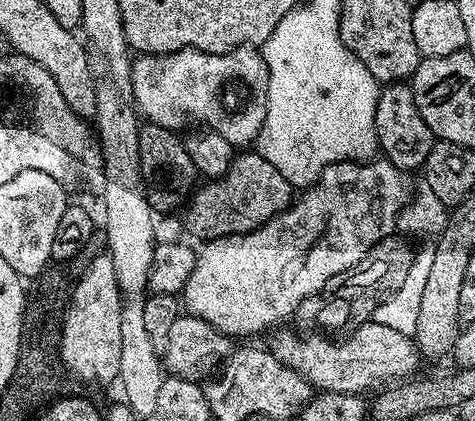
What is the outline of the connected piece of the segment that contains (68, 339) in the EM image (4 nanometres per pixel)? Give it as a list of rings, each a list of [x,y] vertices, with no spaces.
[[[102,252],[86,266],[82,279],[75,281],[70,305],[62,320],[60,349],[62,362],[79,383],[114,382],[120,372],[120,320],[123,296],[109,253]]]

